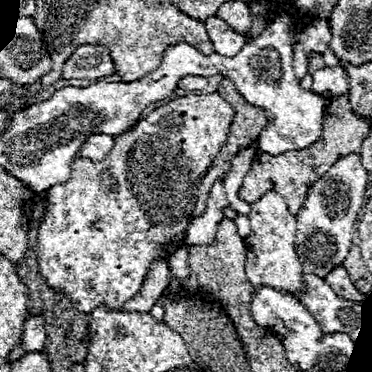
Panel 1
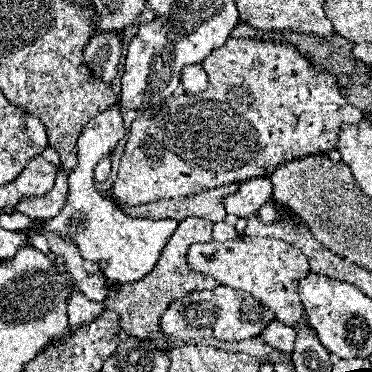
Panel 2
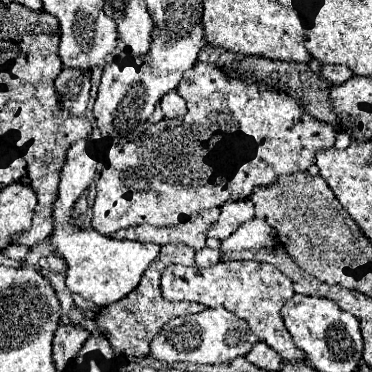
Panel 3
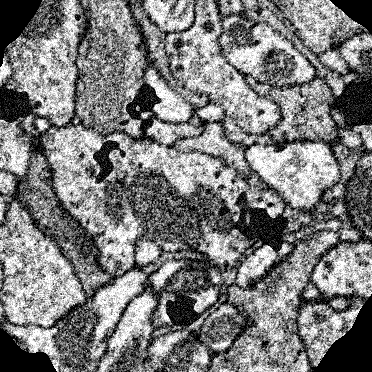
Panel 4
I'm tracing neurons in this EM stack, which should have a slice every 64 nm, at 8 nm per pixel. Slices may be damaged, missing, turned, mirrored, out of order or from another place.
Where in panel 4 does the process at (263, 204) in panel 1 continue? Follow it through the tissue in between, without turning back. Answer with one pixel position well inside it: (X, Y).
(196, 62)

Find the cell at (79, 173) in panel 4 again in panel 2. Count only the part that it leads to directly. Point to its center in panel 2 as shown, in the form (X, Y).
(265, 104)

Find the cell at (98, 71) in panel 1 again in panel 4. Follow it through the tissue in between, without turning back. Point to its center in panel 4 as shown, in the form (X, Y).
(218, 332)

